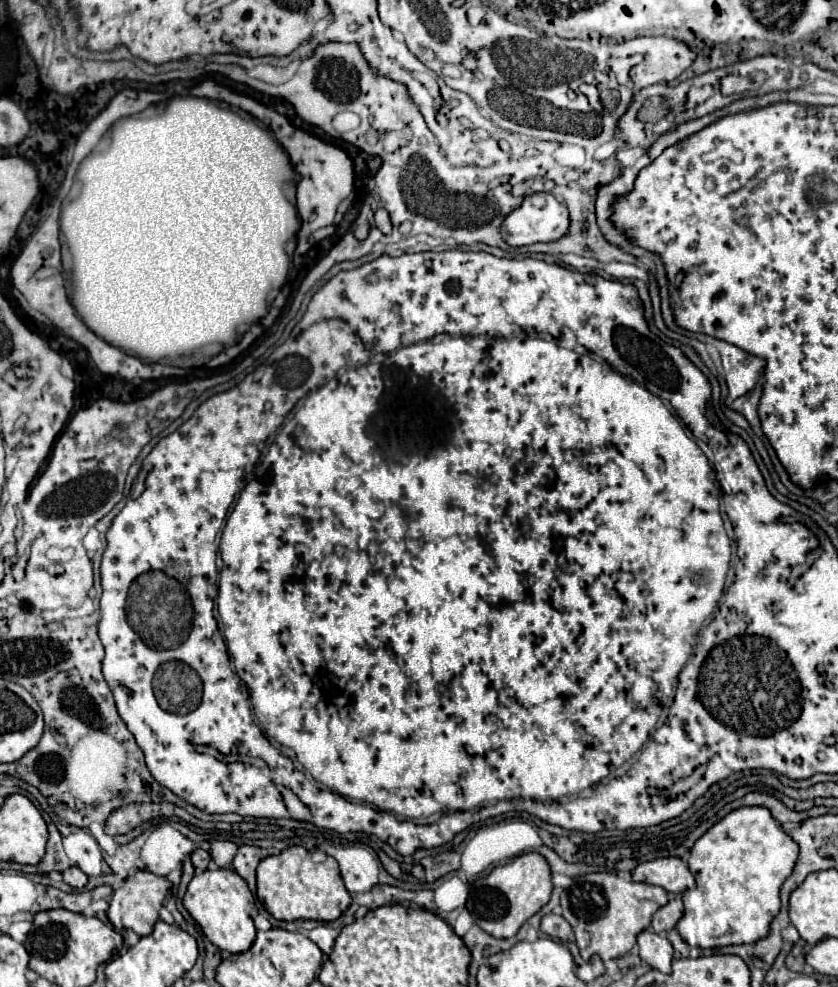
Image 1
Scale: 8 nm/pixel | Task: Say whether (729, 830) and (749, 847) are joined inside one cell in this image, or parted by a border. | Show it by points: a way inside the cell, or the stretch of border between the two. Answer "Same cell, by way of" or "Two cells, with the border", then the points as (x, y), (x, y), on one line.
Same cell, by way of (740, 838)

